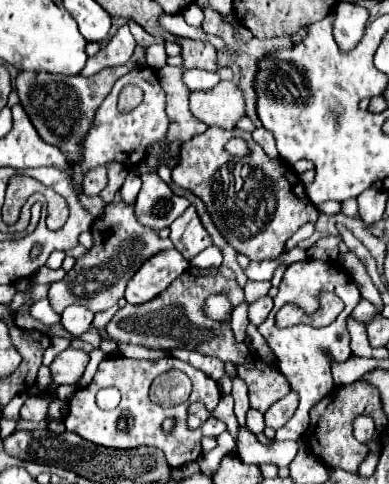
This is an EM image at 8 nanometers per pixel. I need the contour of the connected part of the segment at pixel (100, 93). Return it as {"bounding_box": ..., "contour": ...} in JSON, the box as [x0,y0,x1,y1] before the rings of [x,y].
{"bounding_box":[18,48,146,160],"contour":[[[136,48],[132,60],[118,68],[104,68],[94,76],[56,76],[50,72],[28,72],[22,70],[18,74],[18,96],[22,100],[22,108],[30,116],[34,128],[40,132],[40,138],[48,144],[58,146],[68,160],[78,160],[78,144],[86,136],[92,126],[92,116],[100,102],[108,96],[114,82],[128,74],[136,66],[146,66],[144,48]]]}

